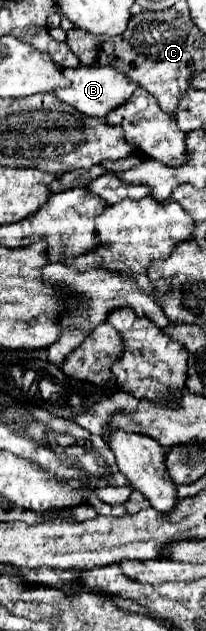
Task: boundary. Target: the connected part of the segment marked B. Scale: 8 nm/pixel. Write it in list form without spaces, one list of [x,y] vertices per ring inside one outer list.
[[[80,66],[80,68],[64,68],[64,76],[72,80],[72,86],[58,88],[54,94],[62,98],[62,102],[78,108],[86,116],[104,118],[112,108],[118,108],[132,96],[132,92],[138,88],[136,82],[128,80],[122,72],[116,72],[112,66]]]

